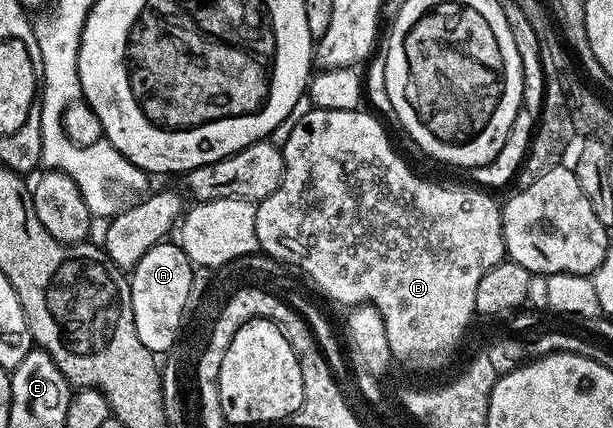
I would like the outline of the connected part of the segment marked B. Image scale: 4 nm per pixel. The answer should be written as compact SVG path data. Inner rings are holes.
M310 107L308 111L305 113L302 111L292 121L293 129L286 134L285 144L280 145L285 173L279 186L271 194L267 194L267 198L256 201L255 234L258 249L286 266L293 268L295 266L299 271L306 272L310 276L311 284L325 288L321 296L328 298L334 305L375 305L383 318L383 326L387 326L387 342L394 357L433 356L436 352L445 352L448 348L455 347L464 338L465 331L468 330L469 323L477 312L475 289L479 287L479 278L483 278L483 274L487 274L491 266L506 259L501 225L501 204L493 201L488 191L477 186L460 188L457 184L436 184L433 180L424 180L423 177L416 176L409 169L408 162L393 149L393 144L385 133L386 125L372 111L323 110L314 107Z

